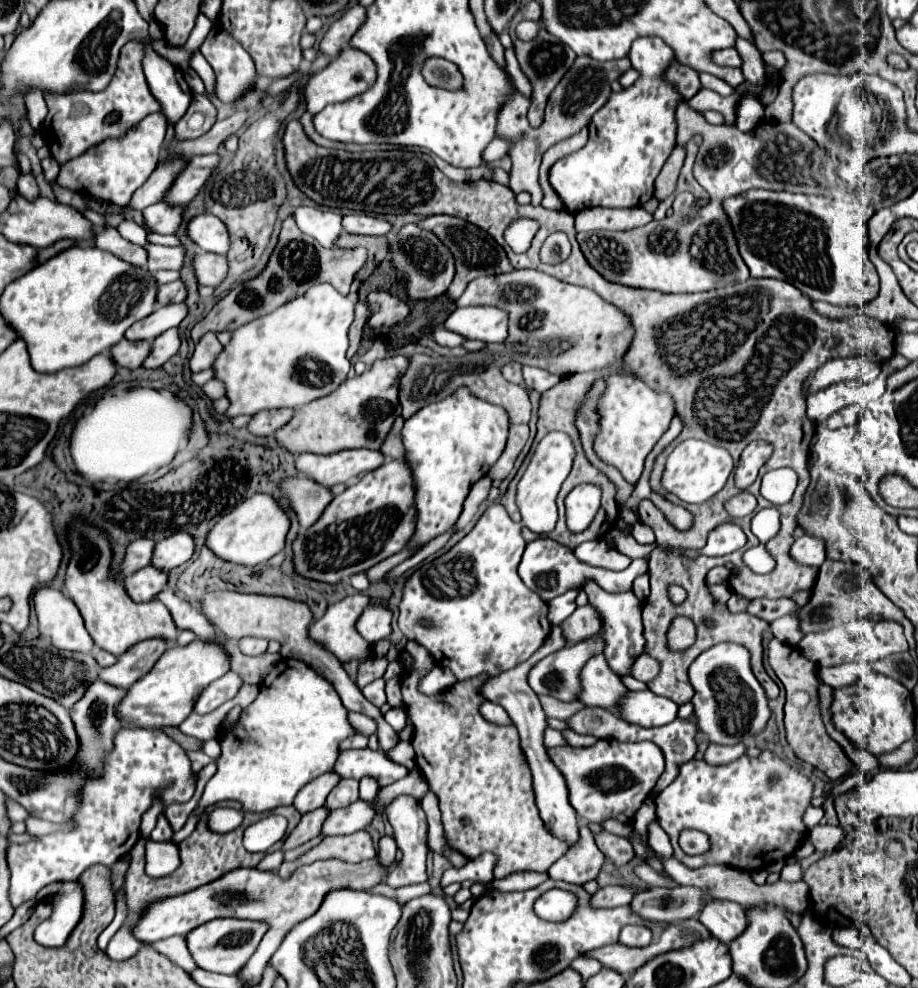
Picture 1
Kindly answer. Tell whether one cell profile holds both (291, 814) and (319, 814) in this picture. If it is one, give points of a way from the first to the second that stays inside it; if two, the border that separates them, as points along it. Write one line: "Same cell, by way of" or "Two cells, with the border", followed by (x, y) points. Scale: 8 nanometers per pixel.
Two cells, with the border (287, 835), (290, 835), (294, 831), (294, 828), (298, 826), (303, 815)

